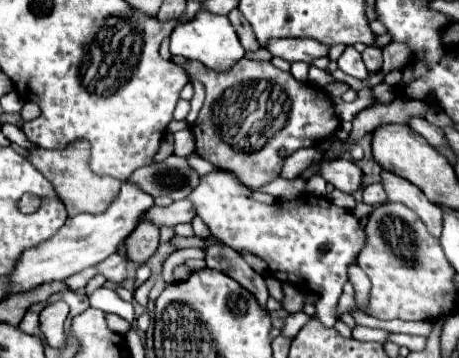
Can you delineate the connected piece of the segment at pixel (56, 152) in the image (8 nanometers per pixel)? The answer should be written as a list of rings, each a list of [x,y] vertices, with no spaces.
[[[75,141],[73,145],[67,145],[65,149],[33,149],[29,155],[29,161],[53,183],[55,191],[59,193],[61,201],[67,207],[69,217],[75,217],[79,213],[103,213],[103,209],[109,207],[109,203],[119,193],[119,181],[113,177],[99,177],[91,173],[87,167],[89,159],[89,145],[87,141]]]

